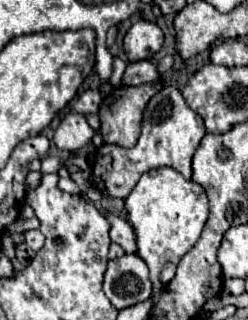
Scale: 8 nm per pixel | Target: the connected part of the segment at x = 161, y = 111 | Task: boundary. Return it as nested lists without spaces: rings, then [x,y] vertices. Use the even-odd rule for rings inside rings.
[[[172,85],[164,87],[160,93],[156,93],[150,99],[144,111],[144,119],[142,119],[142,135],[132,149],[122,149],[116,145],[102,145],[94,151],[94,157],[92,157],[94,185],[104,195],[126,199],[126,195],[130,195],[130,191],[138,183],[140,175],[156,167],[174,167],[186,179],[190,179],[192,155],[204,135],[206,135],[206,129],[204,129],[202,117],[186,105],[182,93],[176,87]]]

